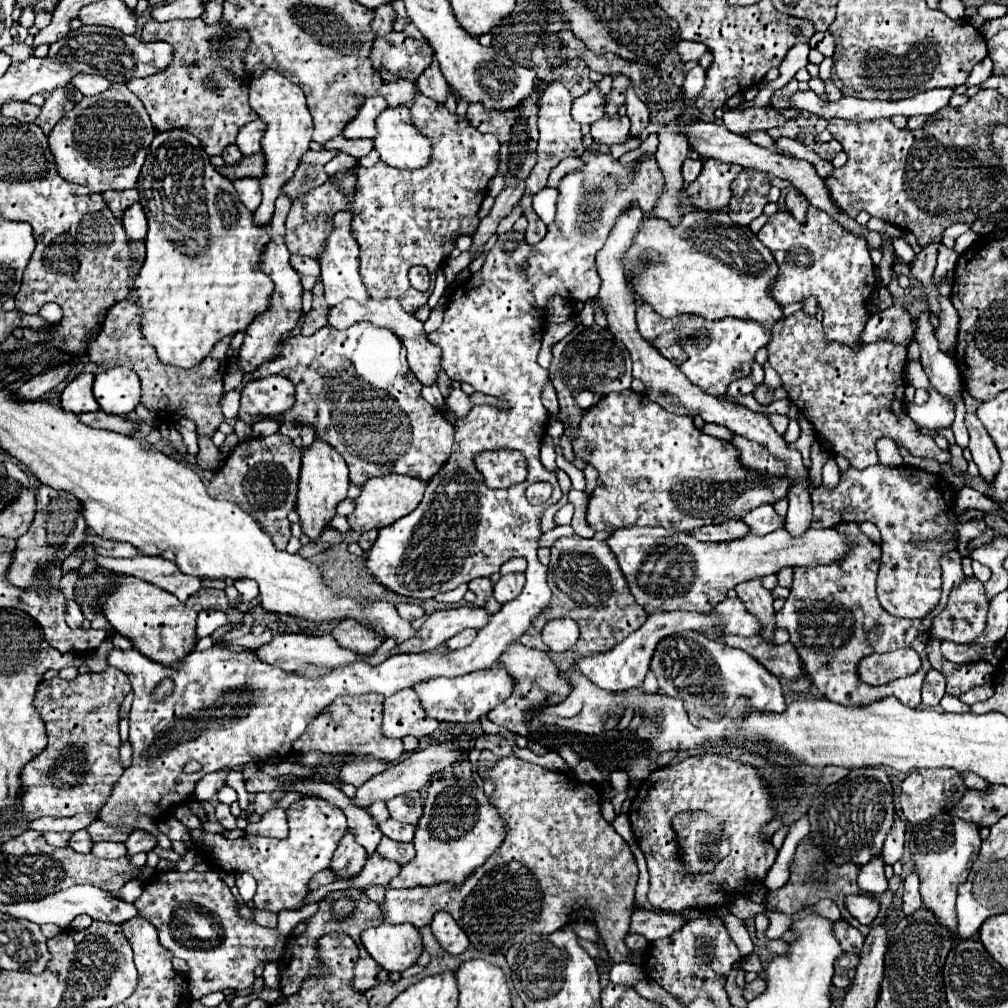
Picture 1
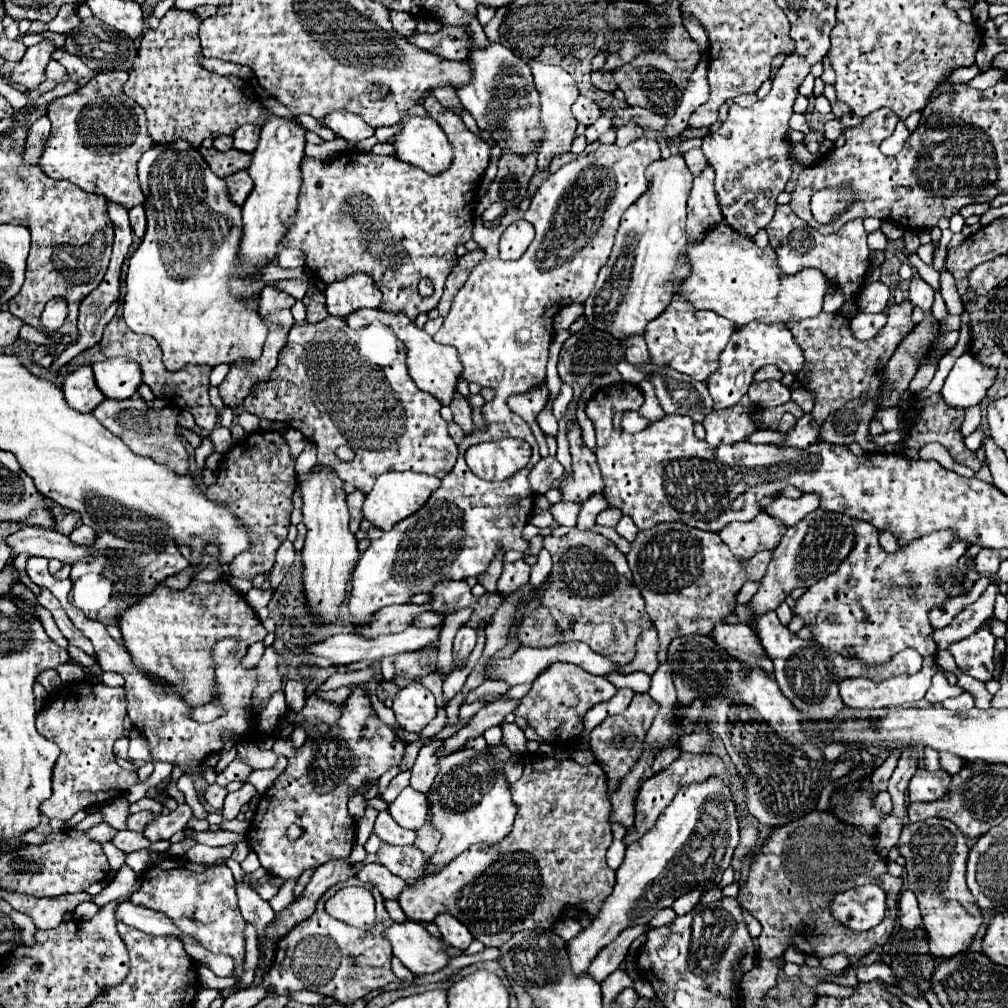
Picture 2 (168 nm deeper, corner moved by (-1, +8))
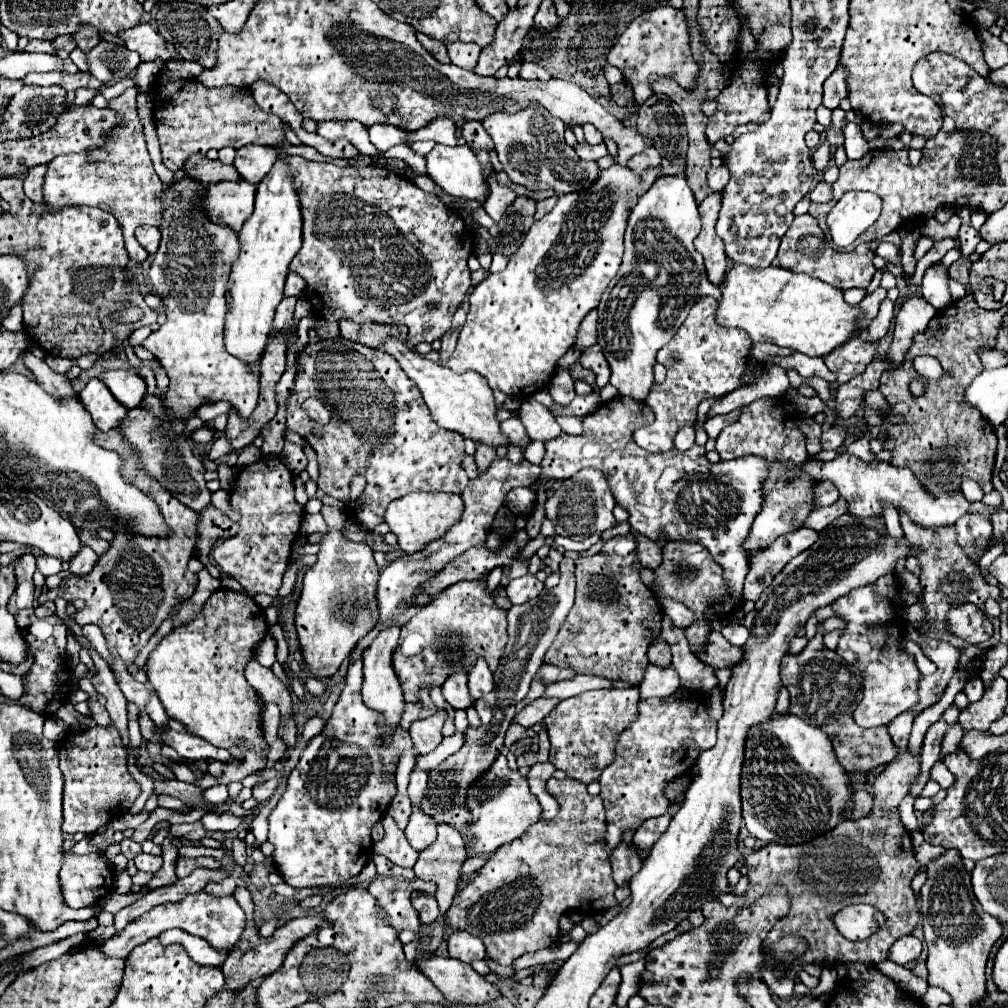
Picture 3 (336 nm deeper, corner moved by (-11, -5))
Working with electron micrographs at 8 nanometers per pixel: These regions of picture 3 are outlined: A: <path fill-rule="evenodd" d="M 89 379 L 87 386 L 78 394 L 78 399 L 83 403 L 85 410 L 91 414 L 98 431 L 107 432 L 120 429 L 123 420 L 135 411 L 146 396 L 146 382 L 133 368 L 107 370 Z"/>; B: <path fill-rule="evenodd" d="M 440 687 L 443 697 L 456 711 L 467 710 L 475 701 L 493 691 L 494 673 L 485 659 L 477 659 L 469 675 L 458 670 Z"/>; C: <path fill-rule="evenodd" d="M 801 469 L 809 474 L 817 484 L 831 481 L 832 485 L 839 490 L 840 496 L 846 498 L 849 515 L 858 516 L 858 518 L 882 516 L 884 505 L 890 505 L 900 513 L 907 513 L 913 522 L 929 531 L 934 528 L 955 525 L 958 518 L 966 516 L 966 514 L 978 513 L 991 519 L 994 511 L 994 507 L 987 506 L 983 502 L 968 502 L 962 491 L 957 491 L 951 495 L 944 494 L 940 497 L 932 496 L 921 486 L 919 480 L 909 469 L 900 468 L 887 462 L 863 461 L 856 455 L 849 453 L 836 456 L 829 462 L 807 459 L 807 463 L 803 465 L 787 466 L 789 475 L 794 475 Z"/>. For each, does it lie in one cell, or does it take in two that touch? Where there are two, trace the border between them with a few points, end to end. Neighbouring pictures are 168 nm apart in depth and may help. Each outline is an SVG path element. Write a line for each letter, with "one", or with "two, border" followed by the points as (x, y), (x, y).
A: two, border (96, 378), (119, 402), (132, 410)
B: two, border (468, 675), (467, 689), (475, 700)
C: one

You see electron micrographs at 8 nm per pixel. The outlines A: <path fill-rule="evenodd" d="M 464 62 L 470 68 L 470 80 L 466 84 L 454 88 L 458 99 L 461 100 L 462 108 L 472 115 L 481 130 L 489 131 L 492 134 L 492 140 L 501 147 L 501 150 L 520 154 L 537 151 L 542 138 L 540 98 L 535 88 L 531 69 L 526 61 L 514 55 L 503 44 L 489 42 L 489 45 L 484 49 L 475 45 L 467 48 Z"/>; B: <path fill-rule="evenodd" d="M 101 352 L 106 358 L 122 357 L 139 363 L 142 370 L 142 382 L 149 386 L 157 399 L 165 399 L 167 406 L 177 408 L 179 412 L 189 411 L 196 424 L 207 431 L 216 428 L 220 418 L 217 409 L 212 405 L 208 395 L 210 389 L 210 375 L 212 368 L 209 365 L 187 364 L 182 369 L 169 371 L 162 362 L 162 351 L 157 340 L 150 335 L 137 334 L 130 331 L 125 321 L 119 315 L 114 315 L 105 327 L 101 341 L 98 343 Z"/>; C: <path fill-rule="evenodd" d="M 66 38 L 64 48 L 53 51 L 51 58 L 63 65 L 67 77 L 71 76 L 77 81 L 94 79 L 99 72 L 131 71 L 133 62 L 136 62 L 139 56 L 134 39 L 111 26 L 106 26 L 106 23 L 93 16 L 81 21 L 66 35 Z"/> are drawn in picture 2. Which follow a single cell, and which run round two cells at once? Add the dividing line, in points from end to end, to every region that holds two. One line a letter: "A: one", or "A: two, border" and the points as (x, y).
A: one
B: one
C: two, border (63, 48), (76, 55), (96, 72)

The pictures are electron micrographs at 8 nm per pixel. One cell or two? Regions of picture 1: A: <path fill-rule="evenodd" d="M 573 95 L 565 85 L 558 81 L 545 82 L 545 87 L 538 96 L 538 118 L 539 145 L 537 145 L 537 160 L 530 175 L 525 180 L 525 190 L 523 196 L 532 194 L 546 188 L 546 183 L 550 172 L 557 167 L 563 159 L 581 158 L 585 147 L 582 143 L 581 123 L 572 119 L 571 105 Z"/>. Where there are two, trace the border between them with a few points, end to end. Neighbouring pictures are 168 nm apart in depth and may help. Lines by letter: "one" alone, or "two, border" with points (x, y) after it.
A: one

